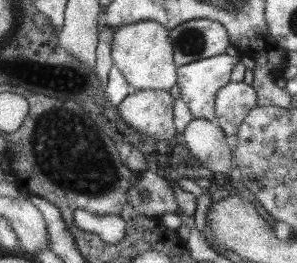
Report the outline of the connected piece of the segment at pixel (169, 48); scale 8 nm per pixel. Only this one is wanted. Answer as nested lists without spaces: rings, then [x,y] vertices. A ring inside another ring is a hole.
[[[155,20],[125,24],[113,33],[111,58],[125,80],[139,90],[169,90],[177,84],[177,67],[173,46],[169,42],[169,29]]]

